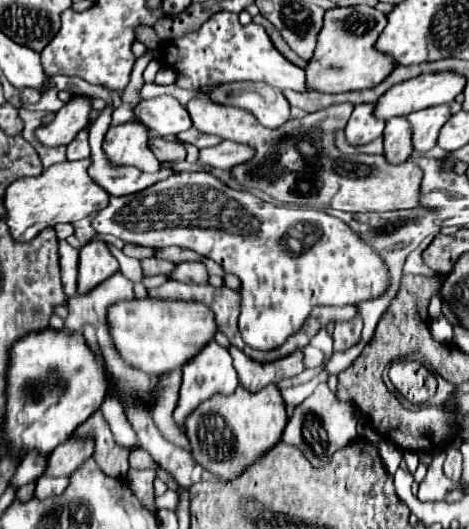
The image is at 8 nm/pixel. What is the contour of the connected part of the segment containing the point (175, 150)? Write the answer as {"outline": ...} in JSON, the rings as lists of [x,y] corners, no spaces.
{"outline":[[[151,137],[149,147],[159,161],[183,161],[185,159],[185,145],[179,141],[167,141],[163,137]]]}

